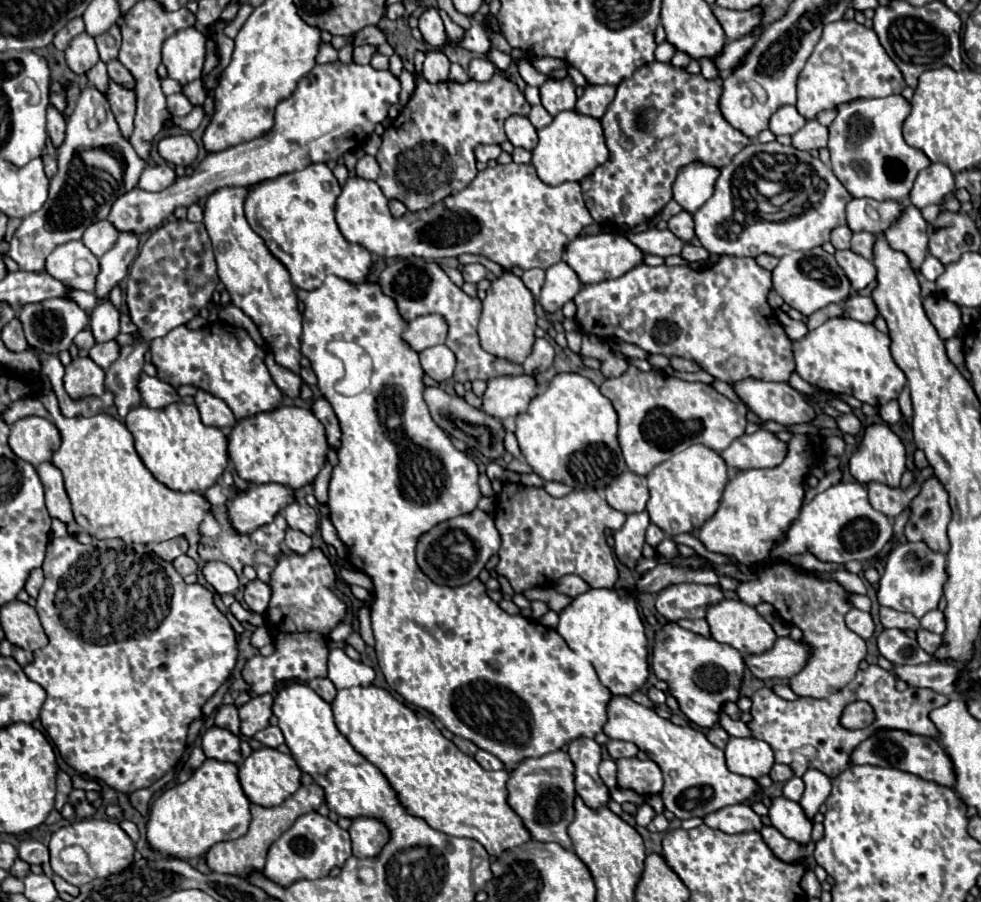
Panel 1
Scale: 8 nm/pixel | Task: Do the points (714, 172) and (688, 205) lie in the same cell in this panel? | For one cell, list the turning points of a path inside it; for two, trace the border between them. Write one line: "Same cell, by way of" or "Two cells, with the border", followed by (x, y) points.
Same cell, by way of (698, 187)

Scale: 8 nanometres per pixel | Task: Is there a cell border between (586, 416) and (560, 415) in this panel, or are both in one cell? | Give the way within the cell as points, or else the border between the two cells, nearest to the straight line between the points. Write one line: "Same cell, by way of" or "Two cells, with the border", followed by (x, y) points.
Same cell, by way of (573, 417)

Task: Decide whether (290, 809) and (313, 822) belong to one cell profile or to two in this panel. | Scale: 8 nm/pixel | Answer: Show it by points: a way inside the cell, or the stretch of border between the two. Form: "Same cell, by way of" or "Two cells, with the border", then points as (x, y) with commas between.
Two cells, with the border (262, 871), (264, 870), (266, 857), (272, 843), (279, 839), (282, 833), (288, 831), (298, 817), (306, 815), (306, 813), (318, 812)

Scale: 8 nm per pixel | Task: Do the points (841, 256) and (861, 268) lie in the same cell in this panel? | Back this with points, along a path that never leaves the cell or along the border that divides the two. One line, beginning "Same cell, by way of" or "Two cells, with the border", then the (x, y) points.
Same cell, by way of (846, 253)

